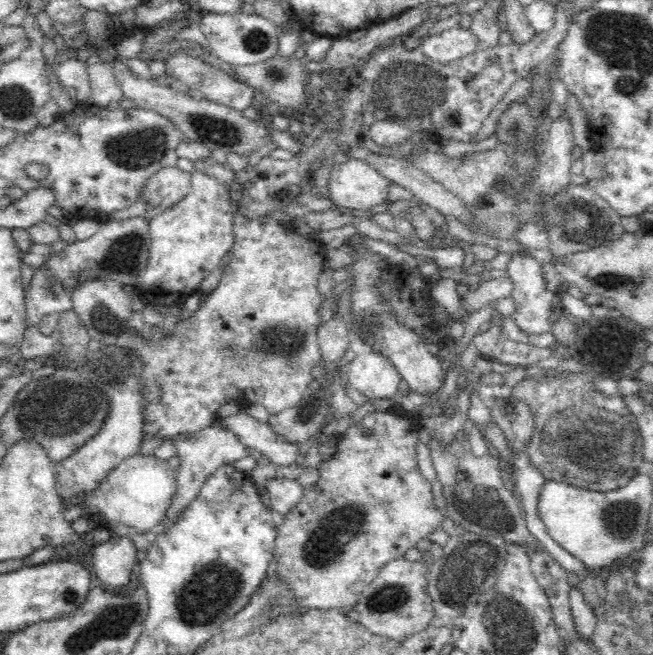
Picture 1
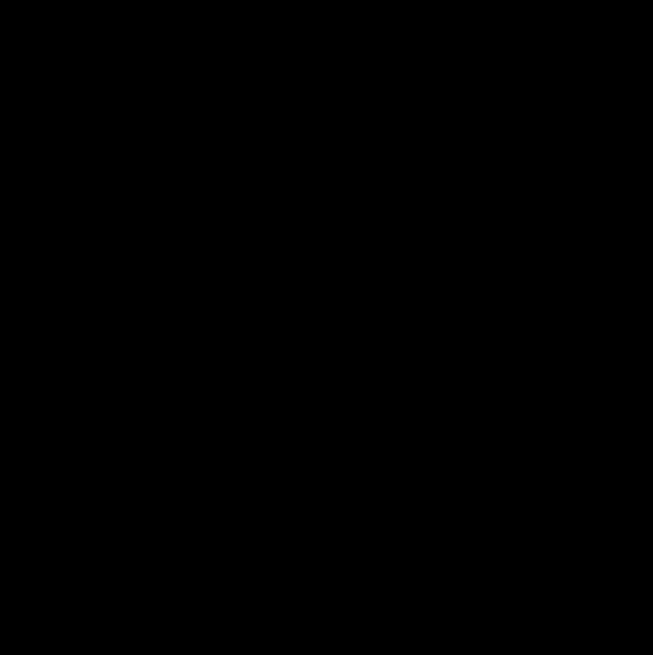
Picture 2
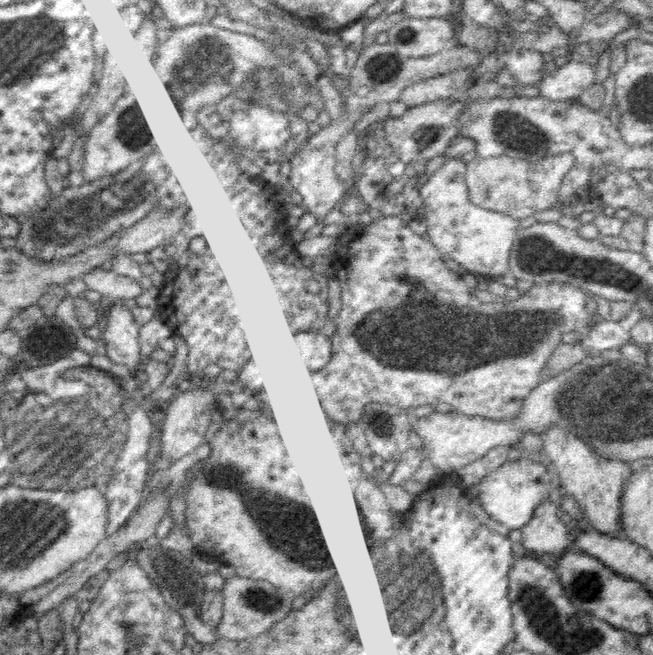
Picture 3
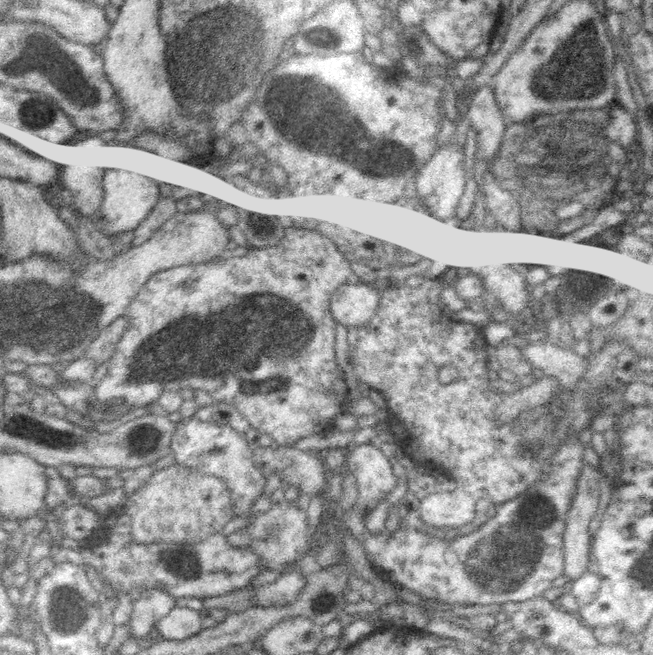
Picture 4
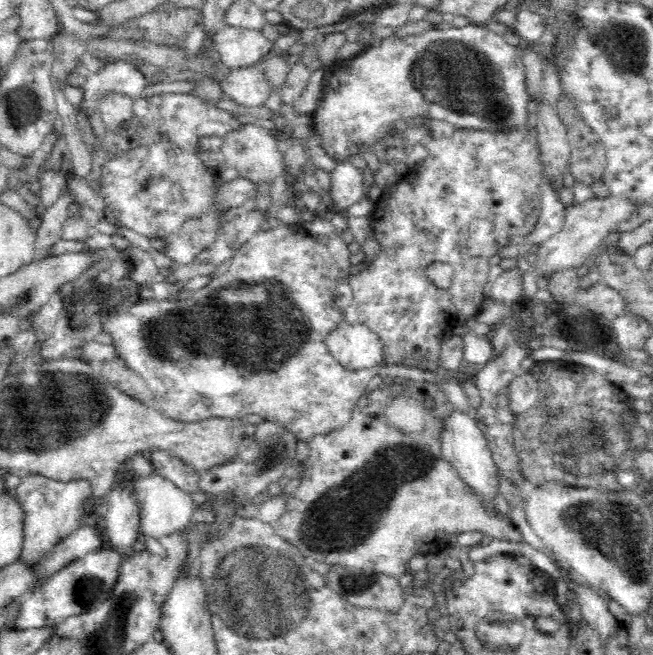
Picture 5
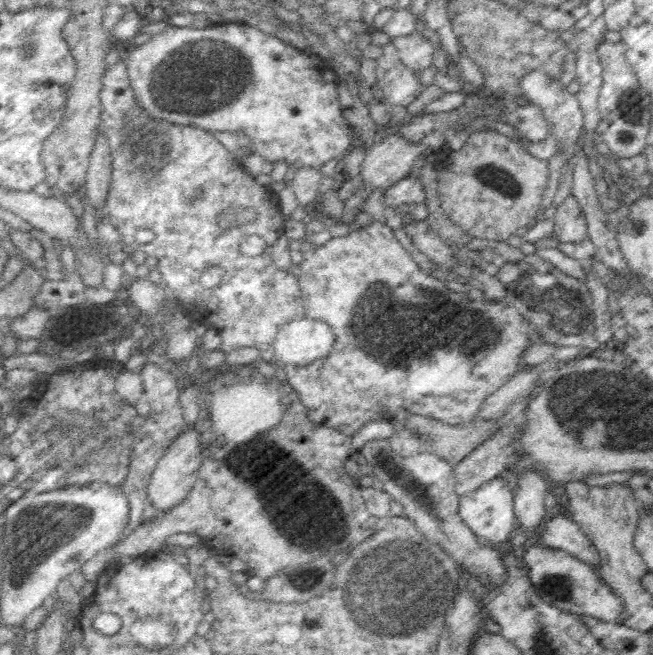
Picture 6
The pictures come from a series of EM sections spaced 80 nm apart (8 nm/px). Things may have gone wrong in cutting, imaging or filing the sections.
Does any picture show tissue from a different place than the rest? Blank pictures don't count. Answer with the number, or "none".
none

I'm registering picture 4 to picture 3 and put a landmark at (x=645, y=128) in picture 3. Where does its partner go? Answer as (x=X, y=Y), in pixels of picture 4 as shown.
(x=60, y=583)

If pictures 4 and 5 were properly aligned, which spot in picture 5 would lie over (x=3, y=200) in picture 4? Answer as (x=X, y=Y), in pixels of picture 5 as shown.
(x=38, y=527)

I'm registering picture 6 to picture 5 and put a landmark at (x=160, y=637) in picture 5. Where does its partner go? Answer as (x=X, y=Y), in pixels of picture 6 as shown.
(x=492, y=637)

